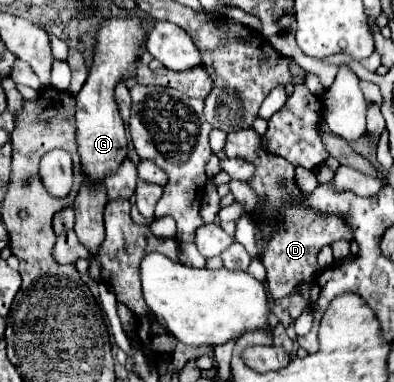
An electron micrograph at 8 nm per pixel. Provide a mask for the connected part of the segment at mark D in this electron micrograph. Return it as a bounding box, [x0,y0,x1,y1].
[223,130,353,300]

